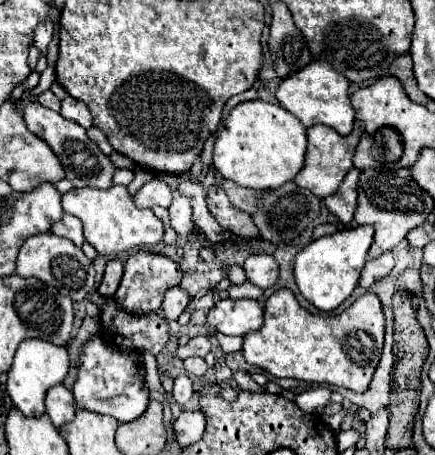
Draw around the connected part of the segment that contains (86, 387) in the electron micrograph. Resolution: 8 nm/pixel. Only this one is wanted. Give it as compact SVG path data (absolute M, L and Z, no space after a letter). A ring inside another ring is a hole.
M100 334L92 336L82 350L82 364L72 388L78 408L112 416L118 422L136 420L148 406L148 388L144 386L144 380L136 376L140 364L142 360L136 360L136 356L114 352L114 348L108 348L108 344L100 340Z

